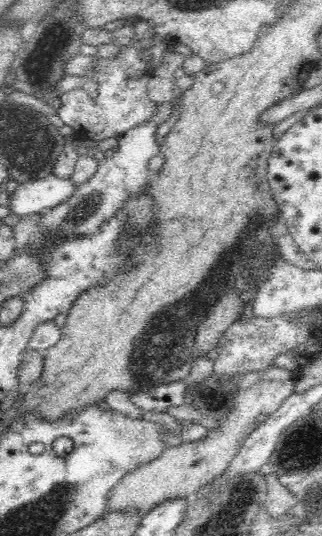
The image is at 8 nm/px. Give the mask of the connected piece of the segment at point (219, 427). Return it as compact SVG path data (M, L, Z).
M274 364L262 371L238 374L236 393L232 411L215 423L208 423L210 431L202 439L193 442L182 442L176 447L168 447L158 459L136 466L134 470L122 477L108 492L108 499L103 515L110 511L130 511L137 509L148 513L156 505L170 499L193 498L198 489L218 478L226 467L237 457L246 439L263 416L270 416L280 408L286 397L295 393L298 384L298 369L284 369Z

